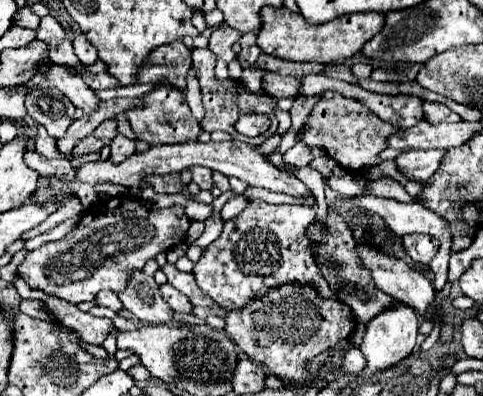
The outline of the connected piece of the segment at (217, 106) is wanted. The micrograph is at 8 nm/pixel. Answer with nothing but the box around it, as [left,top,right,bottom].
[192,49,278,135]

